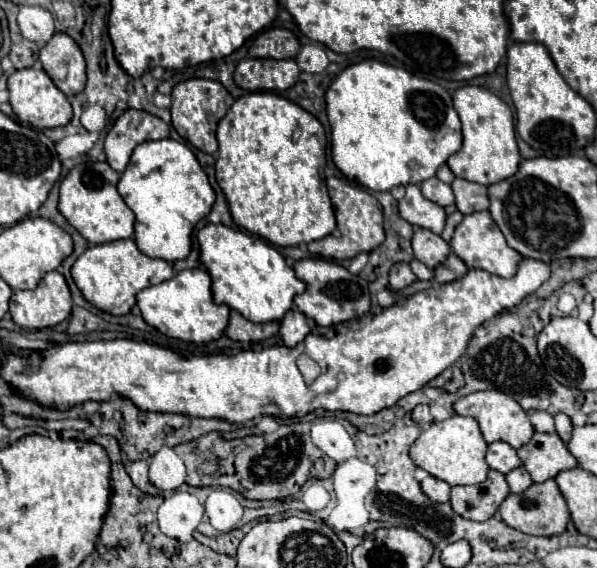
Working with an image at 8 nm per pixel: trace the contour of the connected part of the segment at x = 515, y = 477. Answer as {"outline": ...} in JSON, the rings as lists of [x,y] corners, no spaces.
{"outline":[[[520,466],[520,468],[512,470],[510,474],[506,474],[506,480],[508,480],[510,492],[514,492],[514,494],[524,492],[524,490],[530,488],[530,484],[532,484],[532,478],[530,478],[530,474],[526,472],[524,466]]]}

